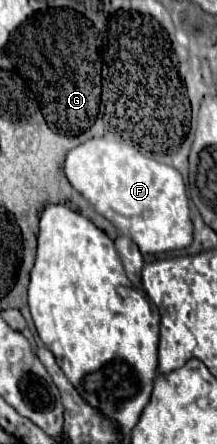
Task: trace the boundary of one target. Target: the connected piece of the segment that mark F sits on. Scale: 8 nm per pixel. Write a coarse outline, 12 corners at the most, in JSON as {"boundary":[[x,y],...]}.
{"boundary":[[91,138],[71,186],[143,254],[193,240],[181,174]]}

